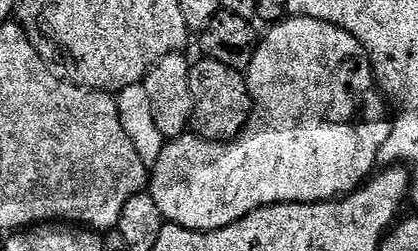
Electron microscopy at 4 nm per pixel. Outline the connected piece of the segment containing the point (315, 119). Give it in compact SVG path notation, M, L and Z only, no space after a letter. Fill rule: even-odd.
M287 17L277 25L271 25L266 31L266 39L259 41L254 48L252 64L245 71L246 83L250 85L253 117L249 126L234 139L233 142L210 142L207 138L199 138L193 133L187 132L181 138L167 141L160 152L160 160L148 174L148 192L152 200L156 200L156 208L160 208L163 219L167 223L183 226L189 230L219 230L228 224L238 222L244 216L256 212L265 206L276 204L288 204L289 202L332 202L357 190L375 173L380 159L378 153L390 135L392 125L391 115L386 115L387 99L378 88L378 81L374 79L374 63L370 61L370 55L348 32L344 32L338 26L327 22L321 22L315 18Z

